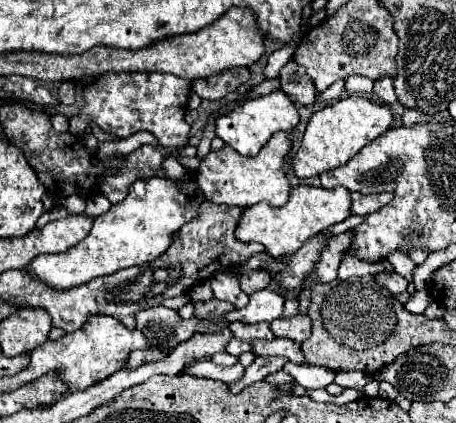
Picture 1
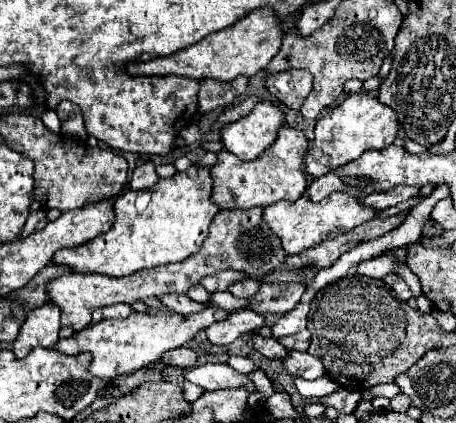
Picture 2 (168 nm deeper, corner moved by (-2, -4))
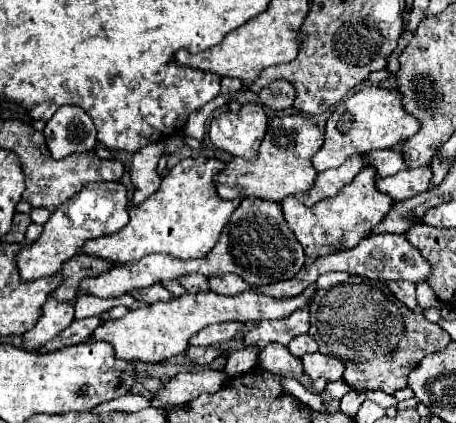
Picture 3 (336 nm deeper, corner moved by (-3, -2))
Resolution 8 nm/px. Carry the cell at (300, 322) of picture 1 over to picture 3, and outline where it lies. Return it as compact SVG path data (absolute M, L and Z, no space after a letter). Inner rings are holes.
M305 334L305 336L297 336L297 338L293 338L293 342L289 342L289 352L295 356L295 358L301 358L303 354L313 354L313 352L317 352L317 342L309 336L309 334Z

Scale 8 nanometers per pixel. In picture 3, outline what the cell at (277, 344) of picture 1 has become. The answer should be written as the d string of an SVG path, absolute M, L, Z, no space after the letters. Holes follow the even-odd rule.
M305 354L303 360L303 368L305 368L305 374L311 378L311 380L317 380L317 378L325 378L329 382L335 382L335 380L341 380L343 378L343 372L345 372L345 364L341 360L337 360L335 356L329 356L329 354Z

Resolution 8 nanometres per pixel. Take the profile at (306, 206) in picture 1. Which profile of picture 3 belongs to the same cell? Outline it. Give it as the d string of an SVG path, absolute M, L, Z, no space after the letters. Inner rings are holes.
M367 166L353 178L351 184L341 188L337 196L325 198L317 202L315 206L305 206L295 196L289 196L281 202L285 220L289 222L289 228L293 230L295 238L301 242L309 258L319 258L319 256L351 250L363 238L371 236L371 230L387 216L387 212L393 206L393 200L389 198L389 194L383 194L377 190L375 180L377 180L375 166Z

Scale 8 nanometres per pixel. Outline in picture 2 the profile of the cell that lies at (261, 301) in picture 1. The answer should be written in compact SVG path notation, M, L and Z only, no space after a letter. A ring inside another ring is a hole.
M244 308L240 312L230 314L226 320L210 324L206 328L206 334L208 334L208 340L212 344L224 346L224 344L234 342L240 334L260 330L262 326L264 326L264 314L258 314L258 312L250 310L250 308Z

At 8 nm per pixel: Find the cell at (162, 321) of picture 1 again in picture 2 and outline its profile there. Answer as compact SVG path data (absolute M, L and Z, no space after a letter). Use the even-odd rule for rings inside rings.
M116 304L116 306L112 306L112 308L98 308L98 310L94 312L94 320L92 320L92 322L100 322L100 318L120 318L120 320L124 320L124 318L128 318L132 312L134 312L134 310L132 310L130 306L126 306L126 304Z

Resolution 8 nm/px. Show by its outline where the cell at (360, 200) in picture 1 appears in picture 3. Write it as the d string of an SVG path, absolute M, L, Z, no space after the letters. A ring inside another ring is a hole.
M429 166L415 168L415 170L403 170L399 174L379 178L377 188L385 194L389 194L393 200L405 200L411 196L417 196L421 192L429 190L429 182L433 178L433 172Z

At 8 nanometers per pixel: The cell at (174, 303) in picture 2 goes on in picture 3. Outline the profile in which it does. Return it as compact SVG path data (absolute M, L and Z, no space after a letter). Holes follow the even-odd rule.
M161 284L157 286L149 286L145 290L131 290L129 292L135 300L139 302L145 302L145 304L153 304L153 302L159 302L159 300L169 300L173 298L173 294L169 290L165 290Z

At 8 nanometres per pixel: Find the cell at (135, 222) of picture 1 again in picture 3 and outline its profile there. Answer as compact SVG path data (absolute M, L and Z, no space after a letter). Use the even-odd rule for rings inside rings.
M197 156L179 160L161 180L161 186L153 196L149 196L141 206L129 208L131 220L125 228L121 228L117 234L85 242L81 252L107 258L115 264L137 262L143 256L155 252L171 254L181 260L203 258L219 240L219 234L223 226L229 222L233 210L241 204L241 198L235 200L219 198L213 184L213 176L223 168L225 162L217 158Z

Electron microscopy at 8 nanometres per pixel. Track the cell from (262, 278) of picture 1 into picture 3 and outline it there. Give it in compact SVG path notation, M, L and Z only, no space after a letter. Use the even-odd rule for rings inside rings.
M221 274L209 278L209 290L223 296L235 296L237 292L243 292L247 288L249 286L245 286L245 282L241 282L241 278L237 278L235 274Z

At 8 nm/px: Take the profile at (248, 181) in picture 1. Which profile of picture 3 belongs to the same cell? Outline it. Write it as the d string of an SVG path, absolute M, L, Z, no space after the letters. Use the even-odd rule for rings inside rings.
M301 114L271 118L269 132L261 140L257 158L251 162L247 162L245 158L233 158L227 164L227 168L219 176L215 176L215 186L219 196L223 200L255 196L255 198L281 202L287 196L305 194L315 184L317 170L313 168L311 158L319 152L323 140L325 140L323 130Z

